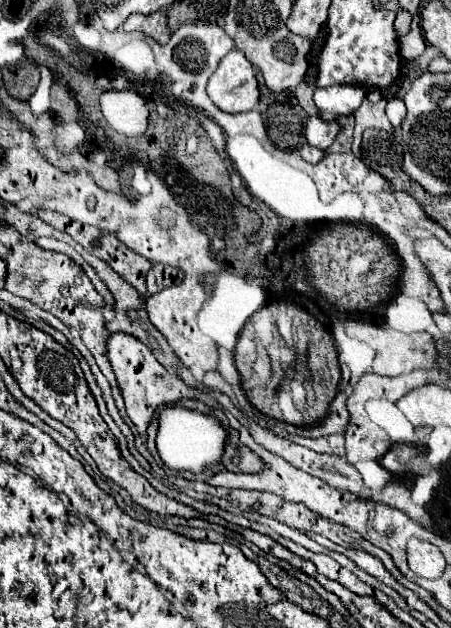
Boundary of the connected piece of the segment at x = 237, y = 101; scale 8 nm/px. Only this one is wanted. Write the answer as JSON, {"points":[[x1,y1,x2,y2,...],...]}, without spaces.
{"points":[[231,50,213,72,207,84,211,100,225,112,237,114,253,110,259,102,259,84,253,64,241,50]]}

